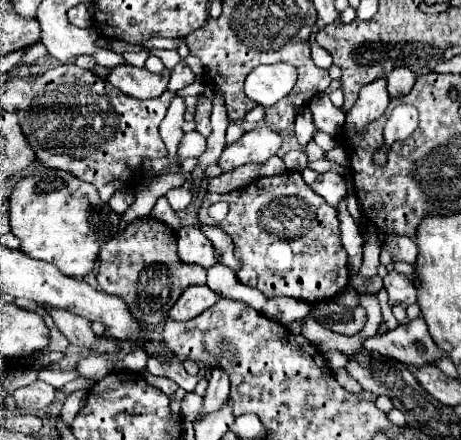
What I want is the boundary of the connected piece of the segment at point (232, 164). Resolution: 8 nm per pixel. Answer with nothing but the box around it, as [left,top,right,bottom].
[218,126,284,170]

